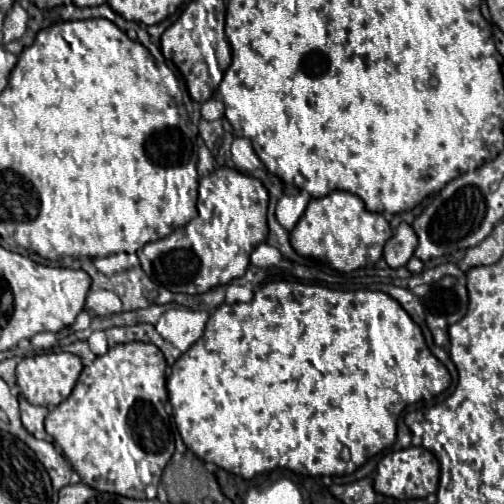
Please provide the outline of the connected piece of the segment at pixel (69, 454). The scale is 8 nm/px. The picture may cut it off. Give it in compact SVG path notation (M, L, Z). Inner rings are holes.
M117 344L107 354L95 358L91 366L83 368L71 396L49 412L45 418L45 430L61 446L65 458L81 476L81 482L95 490L121 494L125 498L157 498L163 468L175 450L171 416L165 406L165 368L165 358L155 344Z

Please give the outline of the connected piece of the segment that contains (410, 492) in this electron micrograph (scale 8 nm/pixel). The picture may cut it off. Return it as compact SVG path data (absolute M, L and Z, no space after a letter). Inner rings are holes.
M409 446L405 450L397 450L383 456L377 464L375 492L379 494L393 498L425 498L437 492L437 486L439 486L439 462L435 460L435 468L433 468L433 454L427 448Z

